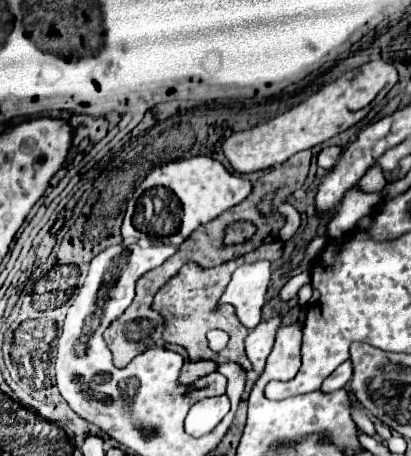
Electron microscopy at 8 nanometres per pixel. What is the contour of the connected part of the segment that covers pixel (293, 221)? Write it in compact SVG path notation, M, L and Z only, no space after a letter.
M284 200L284 202L280 204L278 212L284 214L284 226L282 226L282 230L280 230L280 238L286 242L286 240L290 240L290 238L294 236L294 232L298 230L298 226L300 226L300 214L298 214L298 210L296 210L288 200Z

